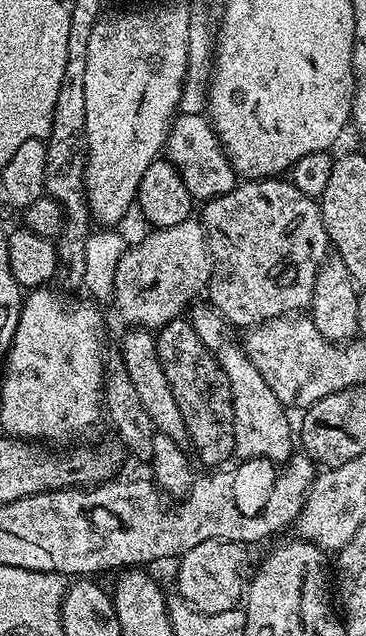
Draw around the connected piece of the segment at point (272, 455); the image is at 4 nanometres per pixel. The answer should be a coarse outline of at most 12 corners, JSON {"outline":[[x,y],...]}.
{"outline":[[204,302],[198,338],[219,360],[234,402],[235,455],[287,461],[294,424],[262,370]]}

